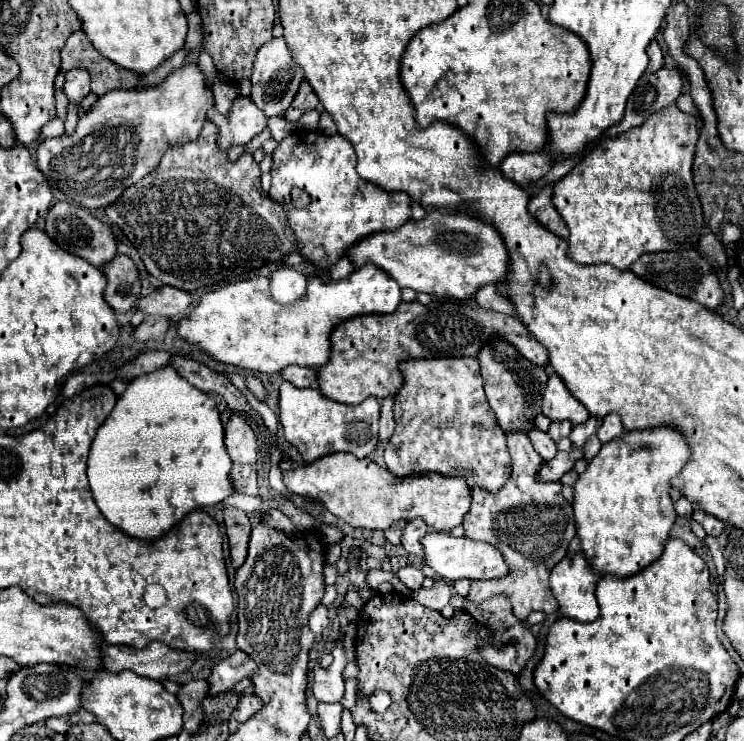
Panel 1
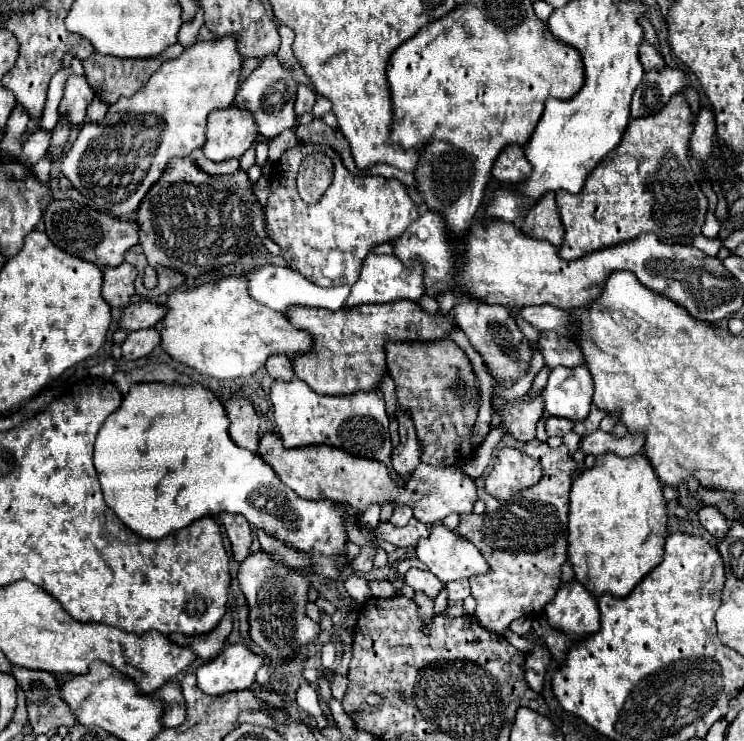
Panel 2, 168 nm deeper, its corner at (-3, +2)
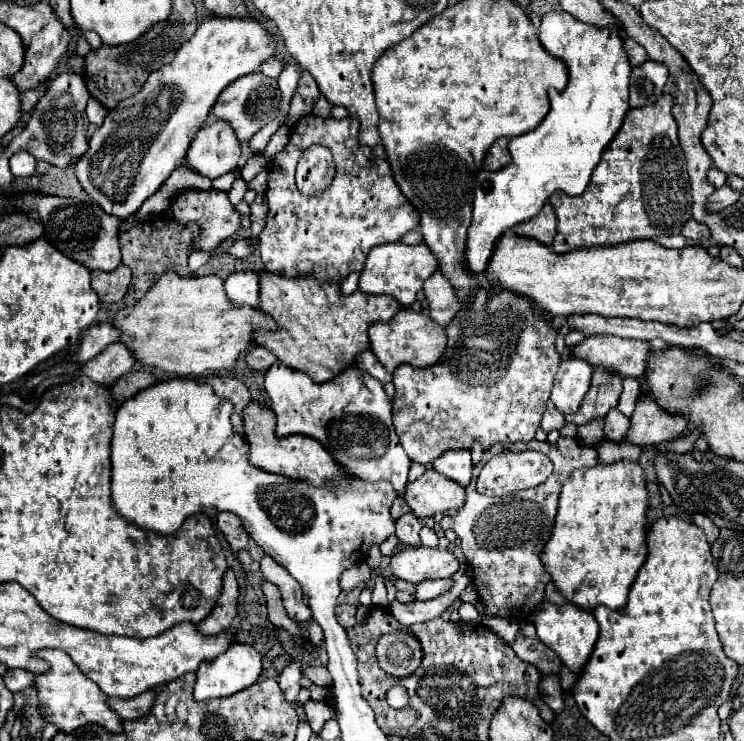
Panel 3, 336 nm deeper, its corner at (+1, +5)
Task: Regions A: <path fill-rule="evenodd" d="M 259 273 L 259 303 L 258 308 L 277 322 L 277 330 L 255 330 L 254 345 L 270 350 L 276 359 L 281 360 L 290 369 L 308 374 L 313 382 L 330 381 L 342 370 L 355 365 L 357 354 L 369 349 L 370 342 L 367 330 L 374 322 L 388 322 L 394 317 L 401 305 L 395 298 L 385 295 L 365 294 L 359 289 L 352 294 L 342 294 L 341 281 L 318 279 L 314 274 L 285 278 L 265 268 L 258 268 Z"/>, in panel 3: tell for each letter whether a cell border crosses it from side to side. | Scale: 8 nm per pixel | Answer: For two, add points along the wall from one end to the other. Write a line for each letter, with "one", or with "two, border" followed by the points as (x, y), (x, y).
A: one

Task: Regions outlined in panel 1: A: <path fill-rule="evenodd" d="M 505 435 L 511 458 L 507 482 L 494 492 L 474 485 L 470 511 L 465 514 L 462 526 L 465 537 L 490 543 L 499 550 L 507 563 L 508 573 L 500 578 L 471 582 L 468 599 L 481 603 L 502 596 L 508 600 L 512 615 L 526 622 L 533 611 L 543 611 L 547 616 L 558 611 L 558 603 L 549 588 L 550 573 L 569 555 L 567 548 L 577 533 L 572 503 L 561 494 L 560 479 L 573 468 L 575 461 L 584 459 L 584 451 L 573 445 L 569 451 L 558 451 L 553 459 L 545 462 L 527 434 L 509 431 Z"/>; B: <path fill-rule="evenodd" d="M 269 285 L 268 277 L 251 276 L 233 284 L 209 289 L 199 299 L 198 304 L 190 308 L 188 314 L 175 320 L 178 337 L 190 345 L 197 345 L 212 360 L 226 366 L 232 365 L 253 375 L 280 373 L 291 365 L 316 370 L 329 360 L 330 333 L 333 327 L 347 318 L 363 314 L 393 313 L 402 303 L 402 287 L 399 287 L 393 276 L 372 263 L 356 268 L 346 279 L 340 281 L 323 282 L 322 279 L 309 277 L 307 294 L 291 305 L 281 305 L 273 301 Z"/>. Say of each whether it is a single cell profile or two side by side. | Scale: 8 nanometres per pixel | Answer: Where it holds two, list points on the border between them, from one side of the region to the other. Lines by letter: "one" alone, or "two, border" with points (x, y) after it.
A: two, border (546, 462), (539, 469), (538, 475), (544, 480), (559, 480)
B: one

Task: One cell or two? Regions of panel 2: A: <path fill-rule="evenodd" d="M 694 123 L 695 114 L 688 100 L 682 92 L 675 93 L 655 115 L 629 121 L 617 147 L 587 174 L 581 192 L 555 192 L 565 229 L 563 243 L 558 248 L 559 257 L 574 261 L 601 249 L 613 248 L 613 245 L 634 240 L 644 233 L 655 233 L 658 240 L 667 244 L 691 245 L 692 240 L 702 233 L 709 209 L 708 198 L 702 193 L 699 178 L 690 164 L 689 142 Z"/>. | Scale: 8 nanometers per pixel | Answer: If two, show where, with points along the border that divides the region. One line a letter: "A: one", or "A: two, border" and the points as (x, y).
A: one

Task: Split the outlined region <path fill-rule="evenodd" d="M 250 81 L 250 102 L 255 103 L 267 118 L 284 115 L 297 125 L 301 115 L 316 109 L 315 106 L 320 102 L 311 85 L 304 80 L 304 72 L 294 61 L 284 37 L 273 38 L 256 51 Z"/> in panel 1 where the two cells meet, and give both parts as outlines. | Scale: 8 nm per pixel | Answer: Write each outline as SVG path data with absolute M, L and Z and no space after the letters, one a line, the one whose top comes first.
M284 37L273 38L256 51L253 71L250 75L251 94L248 97L250 102L255 103L255 106L263 111L265 117L283 116L293 102L303 80L304 72L294 61Z
M303 80L297 94L293 98L293 102L287 109L287 112L284 114L284 117L290 122L297 125L297 121L300 119L303 113L307 113L313 109L316 109L315 106L319 103L319 98L315 95L313 88L307 82Z

